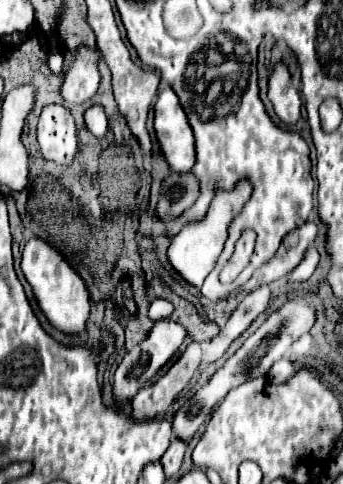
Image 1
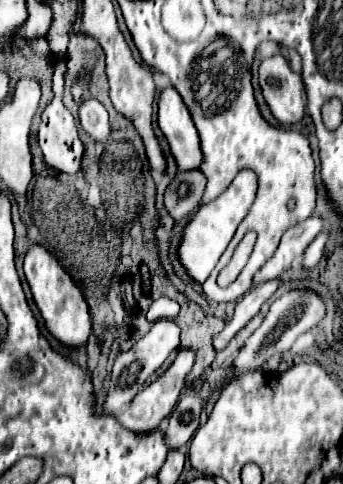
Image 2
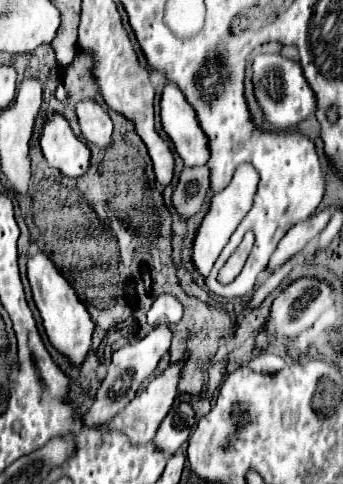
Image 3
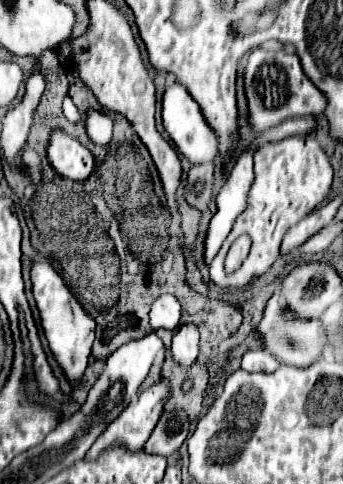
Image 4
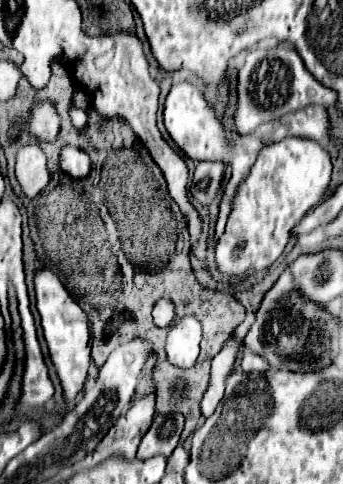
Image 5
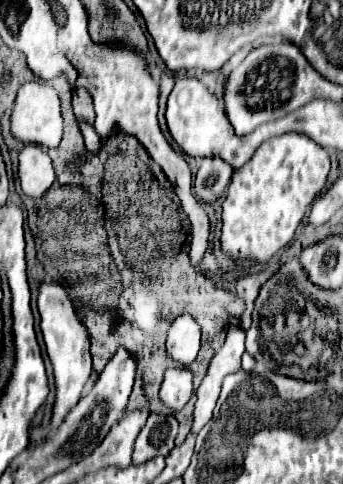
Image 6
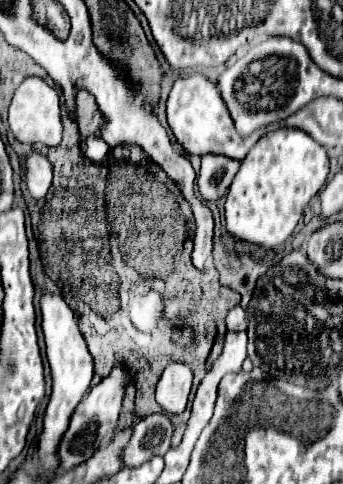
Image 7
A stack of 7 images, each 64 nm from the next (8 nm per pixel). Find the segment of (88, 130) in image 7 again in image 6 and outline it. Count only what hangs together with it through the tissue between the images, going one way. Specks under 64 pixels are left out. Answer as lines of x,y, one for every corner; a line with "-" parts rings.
74,92
72,104
74,104
76,120
78,120
78,122
86,122
86,124
94,126
94,118
96,118
96,114
94,114
94,108
90,106
88,92

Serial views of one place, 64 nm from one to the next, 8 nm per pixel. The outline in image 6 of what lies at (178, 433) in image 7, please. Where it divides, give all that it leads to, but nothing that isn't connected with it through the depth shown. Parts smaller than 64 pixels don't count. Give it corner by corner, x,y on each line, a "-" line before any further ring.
194,398
186,404
186,408
180,412
180,414
174,414
178,418
178,424
180,424
180,430
178,430
178,436
176,436
176,444
184,442
186,434
190,432
190,424
192,424
192,410
194,410

